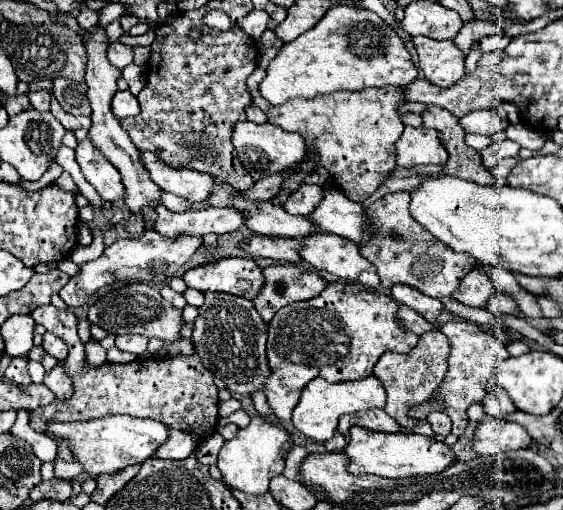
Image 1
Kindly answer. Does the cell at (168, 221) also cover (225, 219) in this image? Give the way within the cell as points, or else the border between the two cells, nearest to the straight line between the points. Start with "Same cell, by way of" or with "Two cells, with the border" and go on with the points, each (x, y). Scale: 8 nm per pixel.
Same cell, by way of (222, 212)

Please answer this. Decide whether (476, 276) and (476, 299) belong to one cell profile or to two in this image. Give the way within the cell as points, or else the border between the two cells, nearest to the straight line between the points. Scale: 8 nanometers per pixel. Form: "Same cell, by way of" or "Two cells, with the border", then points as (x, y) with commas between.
Same cell, by way of (474, 297)

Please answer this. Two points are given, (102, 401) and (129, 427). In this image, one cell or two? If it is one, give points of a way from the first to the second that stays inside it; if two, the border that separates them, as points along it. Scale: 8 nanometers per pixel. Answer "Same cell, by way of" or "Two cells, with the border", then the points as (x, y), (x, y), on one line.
Two cells, with the border (52, 422), (75, 423), (95, 418), (104, 418), (110, 415), (127, 415), (156, 420), (161, 422), (161, 424), (166, 424), (170, 429)

